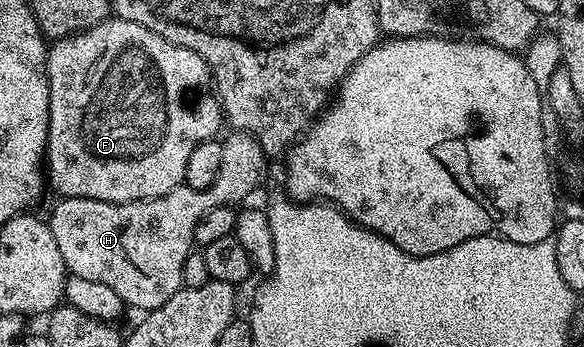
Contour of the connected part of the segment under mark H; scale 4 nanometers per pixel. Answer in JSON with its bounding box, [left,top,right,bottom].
[48,131,268,310]

